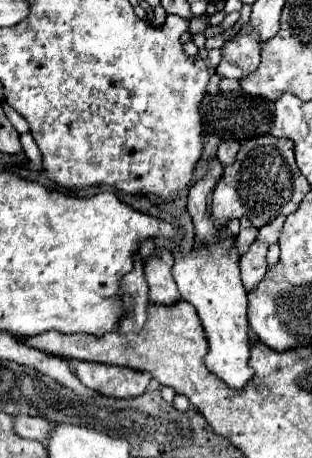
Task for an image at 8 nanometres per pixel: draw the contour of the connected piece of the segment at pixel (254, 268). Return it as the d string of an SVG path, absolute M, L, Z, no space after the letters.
M258 241L252 243L250 251L240 257L240 275L246 291L254 291L266 275L266 247Z

